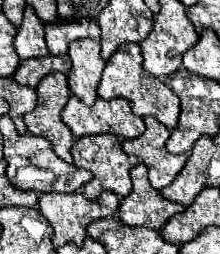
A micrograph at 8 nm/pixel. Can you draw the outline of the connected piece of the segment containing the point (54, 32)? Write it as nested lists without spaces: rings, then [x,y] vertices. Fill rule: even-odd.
[[[57,19],[53,25],[45,27],[45,41],[51,55],[67,55],[69,43],[77,39],[101,39],[101,29],[95,21],[83,21],[83,23],[63,23],[63,19]]]

